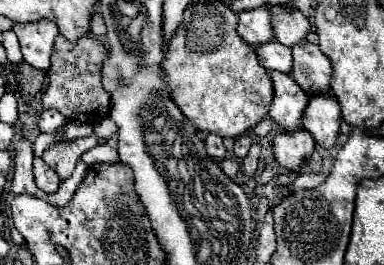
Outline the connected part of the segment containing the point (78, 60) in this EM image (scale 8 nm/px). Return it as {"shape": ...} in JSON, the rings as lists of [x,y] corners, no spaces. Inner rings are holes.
{"shape":[[[62,35],[56,37],[52,51],[52,69],[48,71],[50,83],[42,95],[44,109],[58,109],[64,117],[78,123],[96,125],[110,111],[110,95],[102,87],[102,65],[106,59],[106,47],[96,37],[86,37],[80,43],[70,43]]]}

